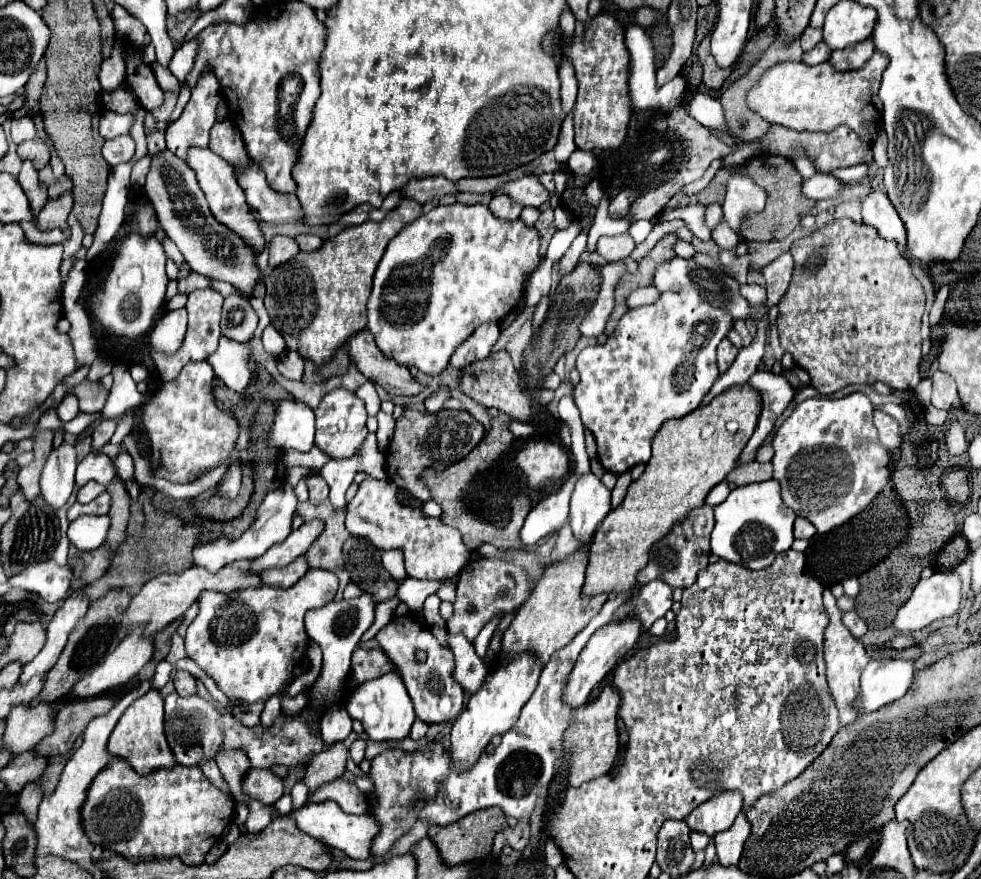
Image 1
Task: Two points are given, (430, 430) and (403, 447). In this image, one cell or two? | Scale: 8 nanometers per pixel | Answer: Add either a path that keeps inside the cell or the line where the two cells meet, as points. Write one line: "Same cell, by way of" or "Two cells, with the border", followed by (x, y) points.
Same cell, by way of (420, 448)

